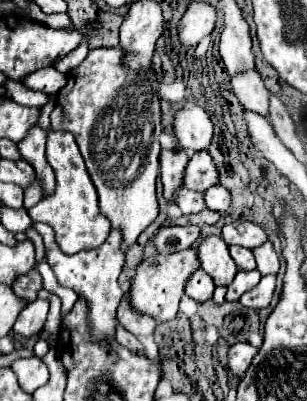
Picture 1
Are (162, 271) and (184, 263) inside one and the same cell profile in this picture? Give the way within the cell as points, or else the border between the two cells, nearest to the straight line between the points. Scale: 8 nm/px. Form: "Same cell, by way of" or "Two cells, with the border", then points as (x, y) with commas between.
Same cell, by way of (186, 267)

